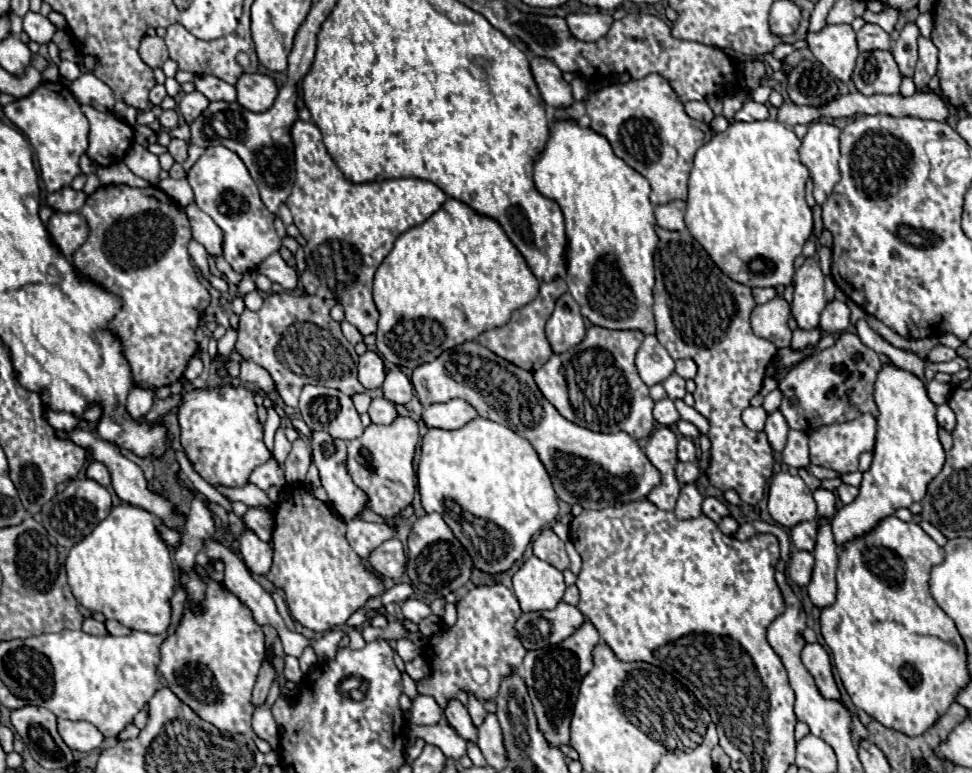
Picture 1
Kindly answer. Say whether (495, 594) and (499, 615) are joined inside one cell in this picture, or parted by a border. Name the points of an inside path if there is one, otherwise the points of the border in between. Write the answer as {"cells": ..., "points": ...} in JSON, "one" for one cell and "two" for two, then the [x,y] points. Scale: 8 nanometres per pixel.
{"cells":"one","points":[[494,605]]}

